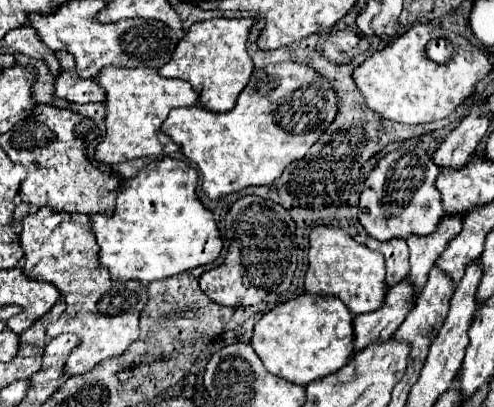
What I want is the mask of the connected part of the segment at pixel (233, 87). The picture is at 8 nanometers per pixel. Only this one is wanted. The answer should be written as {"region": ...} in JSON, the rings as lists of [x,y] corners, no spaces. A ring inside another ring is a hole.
{"region":[[[213,18],[197,22],[179,40],[171,60],[159,68],[163,78],[179,78],[189,82],[193,88],[201,86],[199,106],[211,112],[229,112],[235,106],[239,92],[245,88],[253,62],[247,54],[247,34],[255,24],[255,18]]]}

